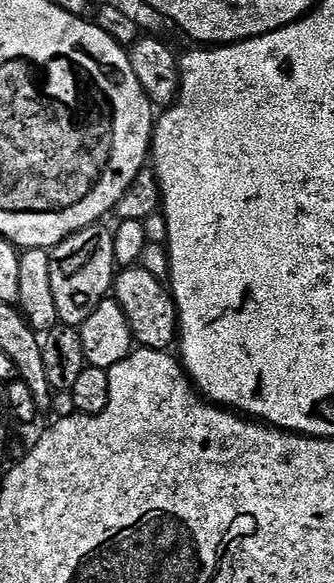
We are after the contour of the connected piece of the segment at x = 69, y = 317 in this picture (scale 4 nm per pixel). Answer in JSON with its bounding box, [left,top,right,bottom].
[51,225,115,328]

